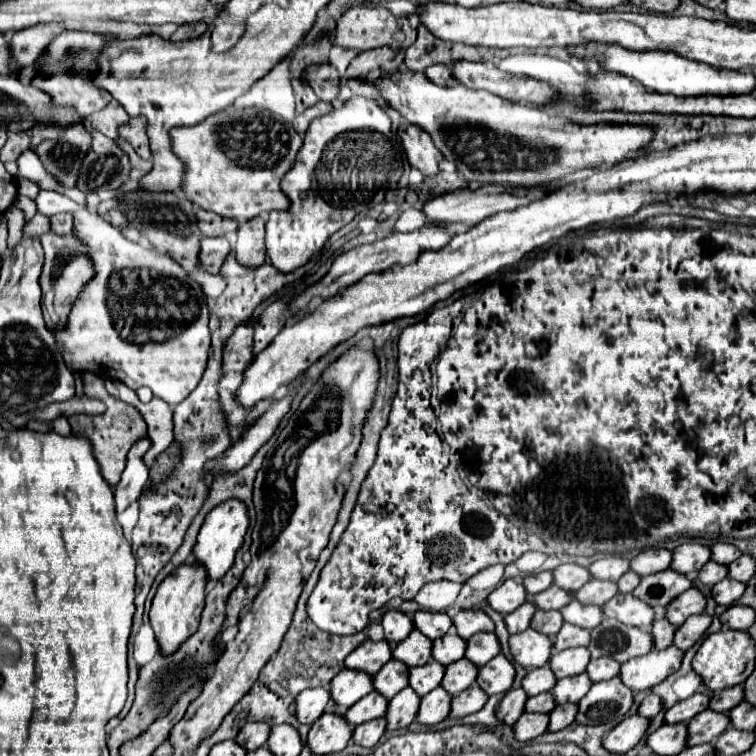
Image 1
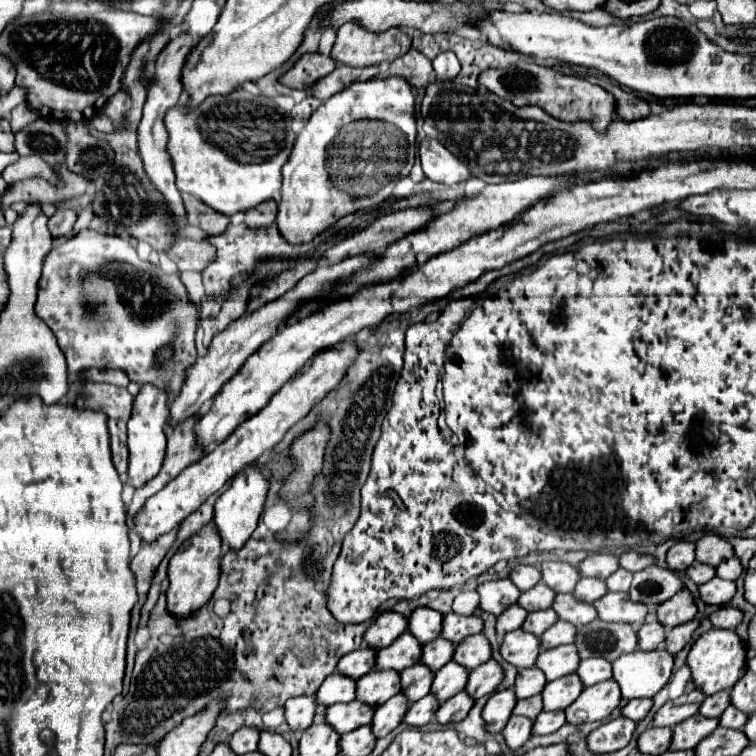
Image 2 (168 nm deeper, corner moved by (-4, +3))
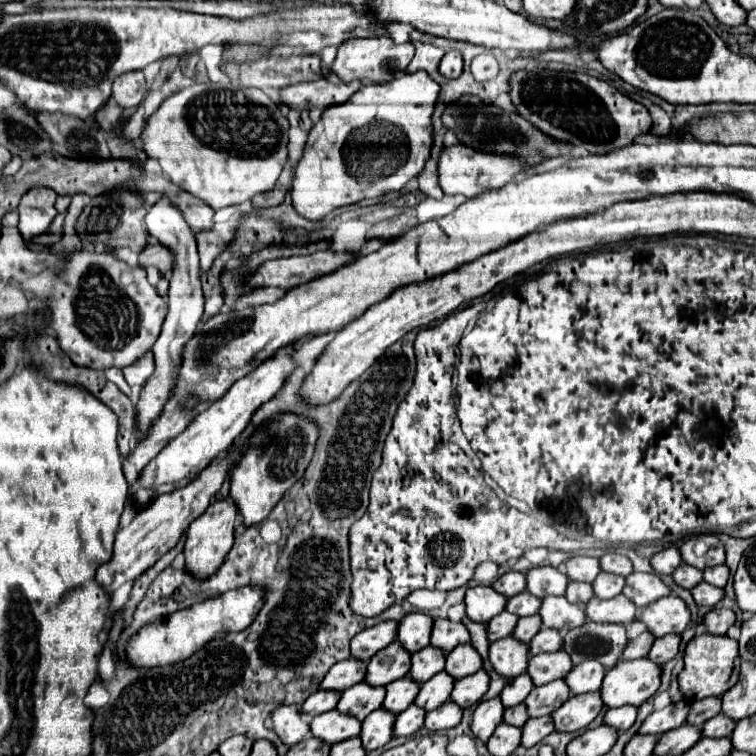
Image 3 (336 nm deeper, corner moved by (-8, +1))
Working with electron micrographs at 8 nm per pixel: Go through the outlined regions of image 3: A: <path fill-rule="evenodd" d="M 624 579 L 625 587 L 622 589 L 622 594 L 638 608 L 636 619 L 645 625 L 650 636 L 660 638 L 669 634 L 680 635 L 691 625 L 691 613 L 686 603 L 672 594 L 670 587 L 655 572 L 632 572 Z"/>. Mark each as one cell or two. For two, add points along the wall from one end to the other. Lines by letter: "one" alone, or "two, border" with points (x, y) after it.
A: two, border (671, 594), (658, 597), (639, 611)

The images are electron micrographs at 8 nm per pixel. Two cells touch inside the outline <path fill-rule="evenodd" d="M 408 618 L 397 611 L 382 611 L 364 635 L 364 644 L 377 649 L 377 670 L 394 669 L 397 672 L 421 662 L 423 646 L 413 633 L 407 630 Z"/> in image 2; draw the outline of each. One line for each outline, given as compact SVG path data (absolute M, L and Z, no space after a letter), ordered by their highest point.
M382 611L375 617L375 622L364 635L364 644L374 649L382 649L393 644L408 627L408 618L397 611Z
M405 631L393 644L377 650L377 670L394 669L397 672L421 662L423 646L410 631Z

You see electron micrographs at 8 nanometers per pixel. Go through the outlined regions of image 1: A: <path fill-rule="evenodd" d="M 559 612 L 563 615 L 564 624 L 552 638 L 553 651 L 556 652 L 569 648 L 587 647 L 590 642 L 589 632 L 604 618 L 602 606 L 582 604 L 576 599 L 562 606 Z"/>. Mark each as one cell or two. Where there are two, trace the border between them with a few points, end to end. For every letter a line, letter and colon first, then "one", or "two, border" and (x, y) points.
A: two, border (564, 622), (568, 621), (589, 631)

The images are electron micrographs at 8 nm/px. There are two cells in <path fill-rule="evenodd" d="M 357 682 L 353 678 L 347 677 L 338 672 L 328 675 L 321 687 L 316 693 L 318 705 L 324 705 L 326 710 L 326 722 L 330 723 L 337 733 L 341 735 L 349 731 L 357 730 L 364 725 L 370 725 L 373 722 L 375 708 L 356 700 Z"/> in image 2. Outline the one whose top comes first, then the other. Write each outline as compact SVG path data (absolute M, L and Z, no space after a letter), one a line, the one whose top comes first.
M338 672L328 675L316 693L318 705L329 707L336 703L351 703L356 700L357 682Z
M359 700L351 703L336 703L326 708L326 722L341 735L372 724L375 714L375 708Z

